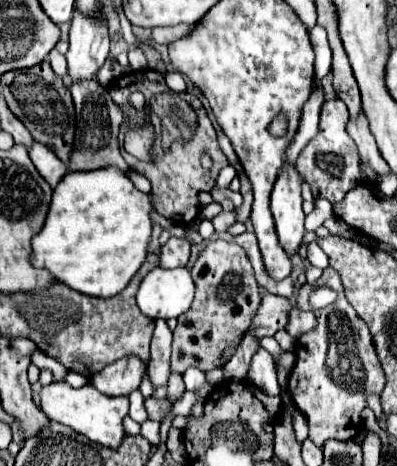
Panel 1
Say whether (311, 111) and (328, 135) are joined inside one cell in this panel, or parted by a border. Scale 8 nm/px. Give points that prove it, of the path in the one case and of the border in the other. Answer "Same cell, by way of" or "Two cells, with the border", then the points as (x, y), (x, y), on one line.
Two cells, with the border (295, 164), (301, 150), (317, 135), (321, 108), (324, 101)

